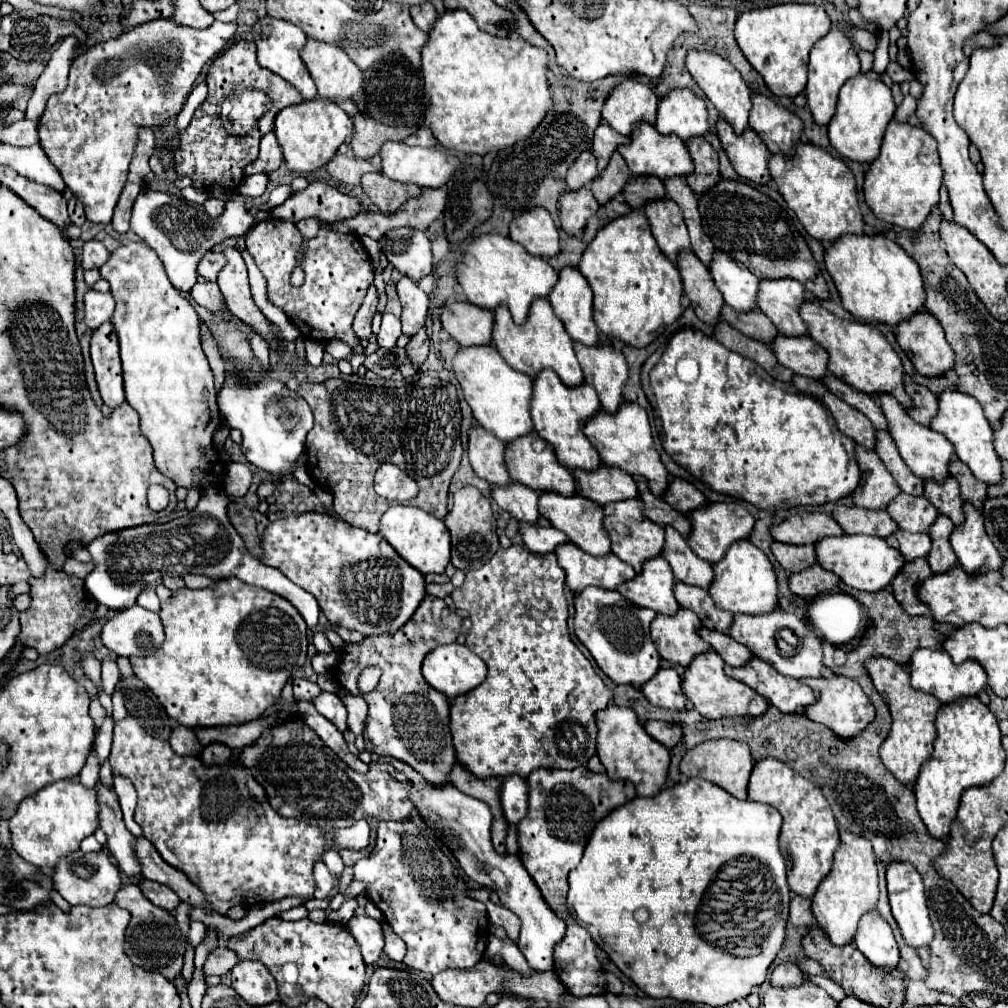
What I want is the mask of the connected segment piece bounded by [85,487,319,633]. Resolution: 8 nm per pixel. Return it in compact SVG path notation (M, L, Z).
M205 487L201 491L197 507L173 521L147 523L99 535L99 539L87 545L91 561L95 563L95 569L85 577L85 589L89 597L111 611L123 611L127 607L133 607L139 593L147 585L161 581L163 575L183 577L187 573L197 573L209 579L237 577L245 583L263 587L285 597L301 613L307 627L315 633L319 623L319 605L315 597L309 595L305 589L297 587L279 569L263 565L247 551L243 539L227 519L227 503L229 497L223 489Z

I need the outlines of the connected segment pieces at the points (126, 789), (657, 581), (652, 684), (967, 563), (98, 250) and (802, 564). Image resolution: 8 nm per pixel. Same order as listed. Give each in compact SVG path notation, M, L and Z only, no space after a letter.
M115 775L113 781L115 781L113 783L113 789L115 789L117 797L119 797L119 805L121 805L121 811L123 811L123 821L127 825L127 829L139 839L139 837L143 837L143 831L141 831L141 827L133 819L133 811L135 811L135 805L137 805L135 787L131 785L131 781L127 777Z
M663 557L645 561L643 571L629 583L621 583L617 591L639 607L653 609L661 615L675 615L679 603L673 593L675 577L669 563Z
M671 667L659 669L655 679L649 679L641 687L641 691L649 699L649 703L655 707L675 709L675 711L687 709L687 699L681 691L681 677Z
M965 503L963 511L965 523L951 533L951 547L959 559L959 565L971 575L979 573L981 569L999 571L1003 561L985 533L981 511L977 511L971 503Z
M91 239L83 243L83 259L81 259L83 269L99 269L107 259L109 259L109 251L101 241Z
M775 541L771 545L771 551L773 551L775 559L781 563L781 567L789 573L799 573L799 571L817 563L815 545L797 547L797 545L787 545L787 543Z

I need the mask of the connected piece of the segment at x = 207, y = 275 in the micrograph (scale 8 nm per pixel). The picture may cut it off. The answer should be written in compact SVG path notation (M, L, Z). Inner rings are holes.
M207 251L207 255L203 255L203 259L199 261L199 275L207 281L215 281L217 273L221 271L221 267L225 265L225 257L219 251Z

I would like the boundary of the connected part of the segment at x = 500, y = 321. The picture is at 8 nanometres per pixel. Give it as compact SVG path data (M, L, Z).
M535 299L531 305L529 317L525 325L515 325L507 307L499 307L495 311L495 331L493 331L493 343L501 357L515 369L529 377L537 377L545 367L553 369L559 379L567 387L577 387L583 381L583 373L579 367L579 361L573 351L573 341L569 339L569 333L565 331L565 325L557 315L553 313L547 299Z

